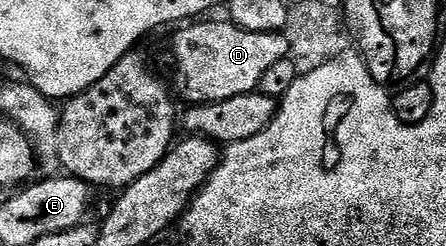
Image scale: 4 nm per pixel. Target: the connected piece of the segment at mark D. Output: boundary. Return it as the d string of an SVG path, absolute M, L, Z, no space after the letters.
M210 19L179 28L182 30L170 45L170 57L174 60L173 84L177 96L181 100L183 97L190 105L211 105L224 99L236 99L236 95L253 93L260 78L274 64L280 63L280 59L290 56L289 39L285 32L248 31L226 19L206 20Z

